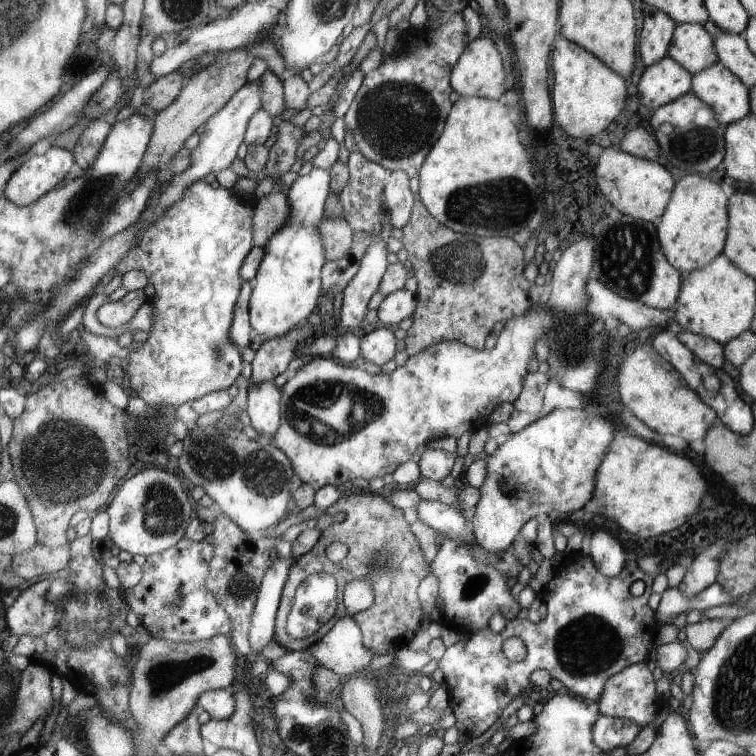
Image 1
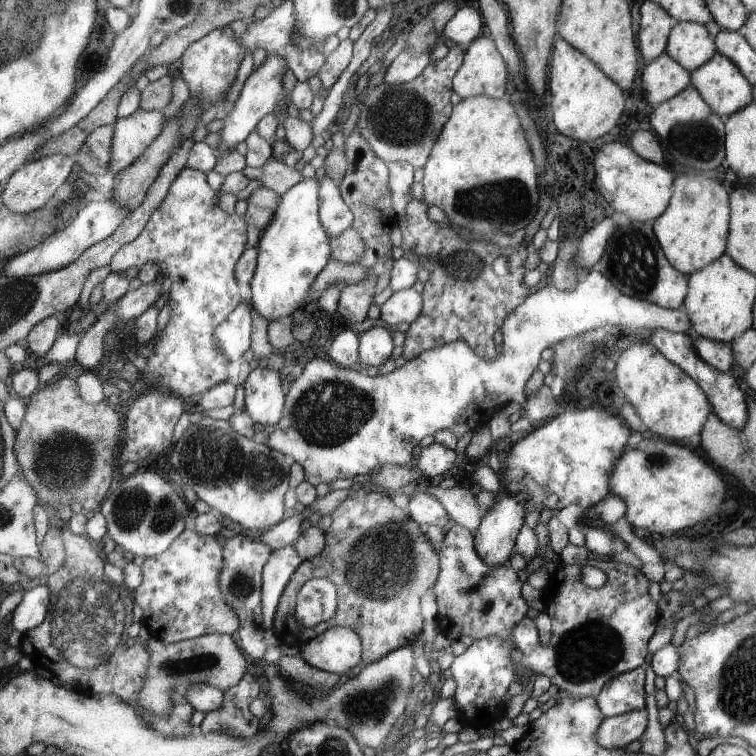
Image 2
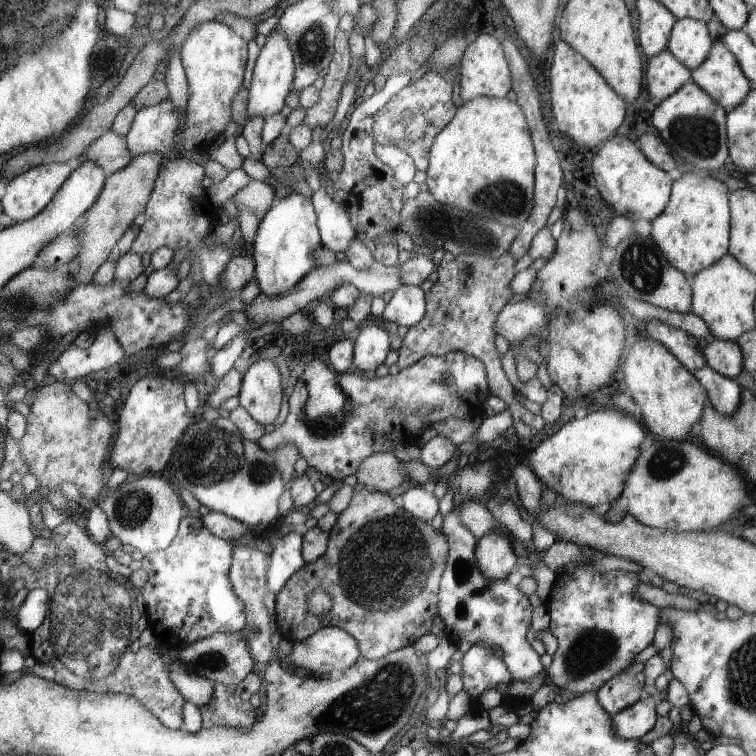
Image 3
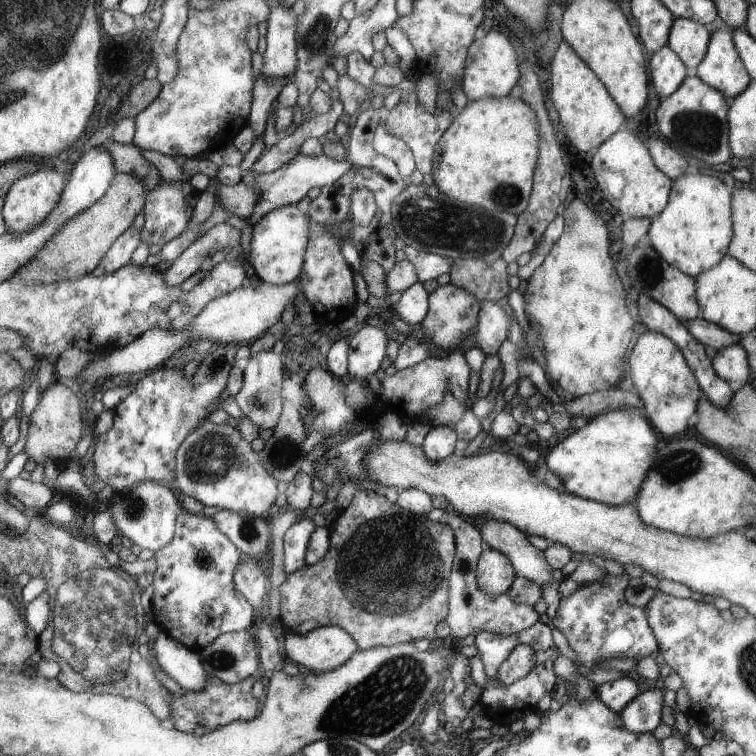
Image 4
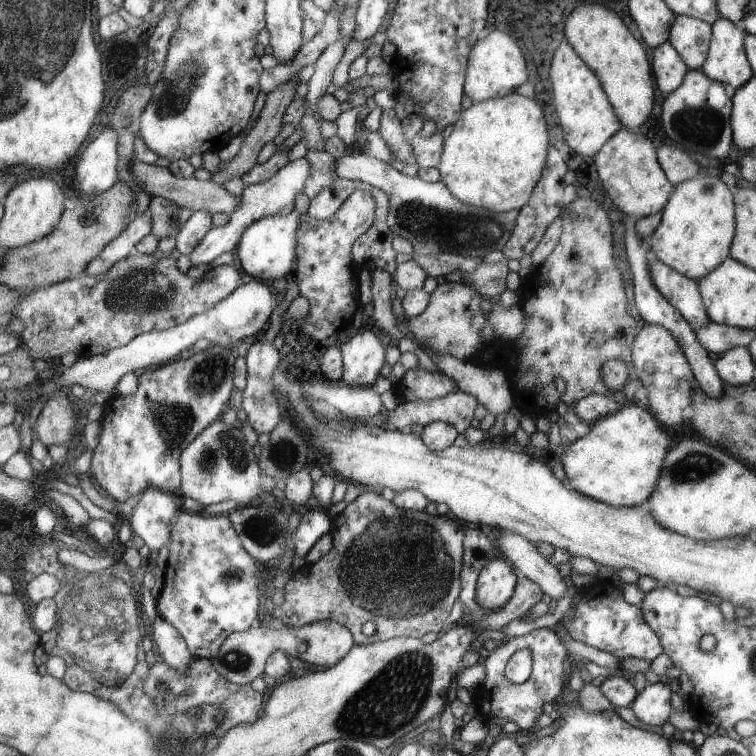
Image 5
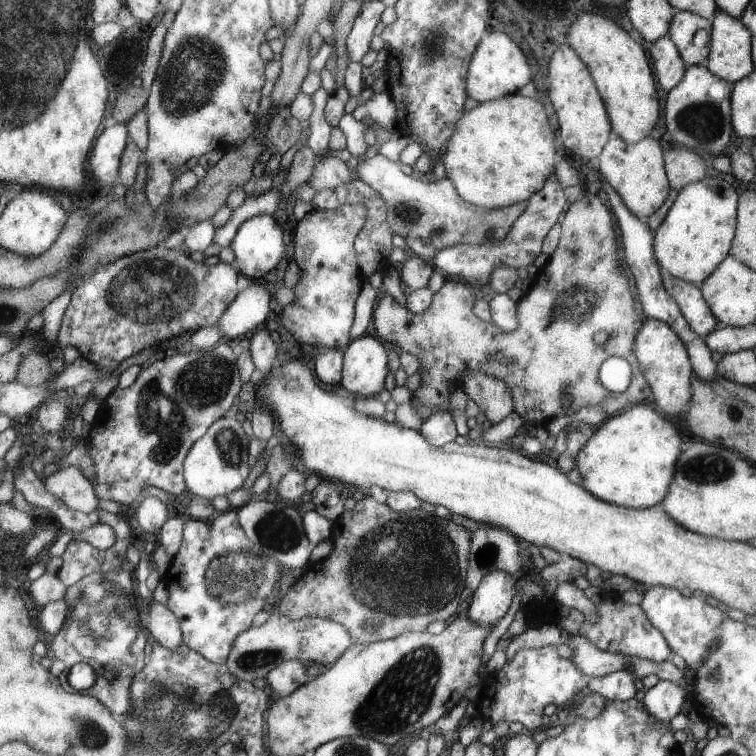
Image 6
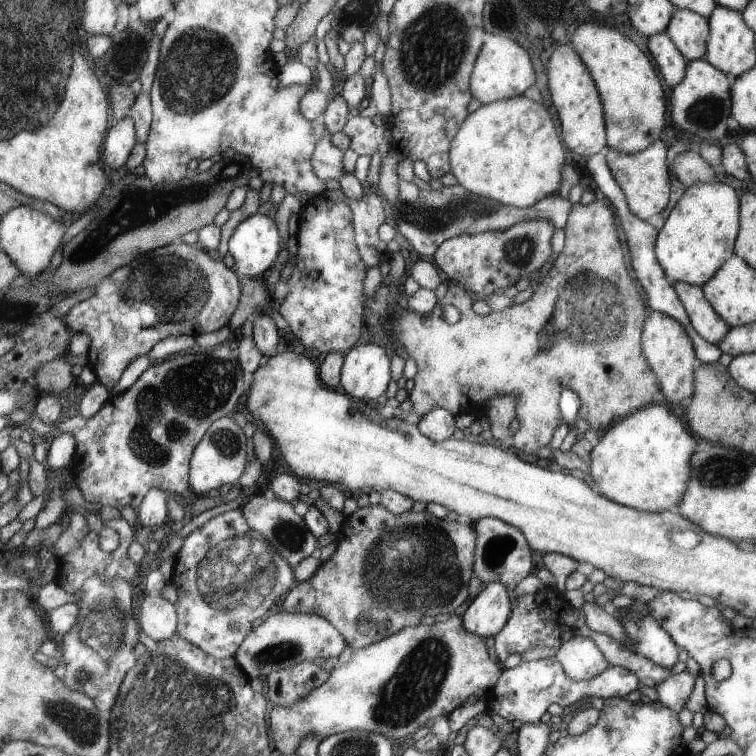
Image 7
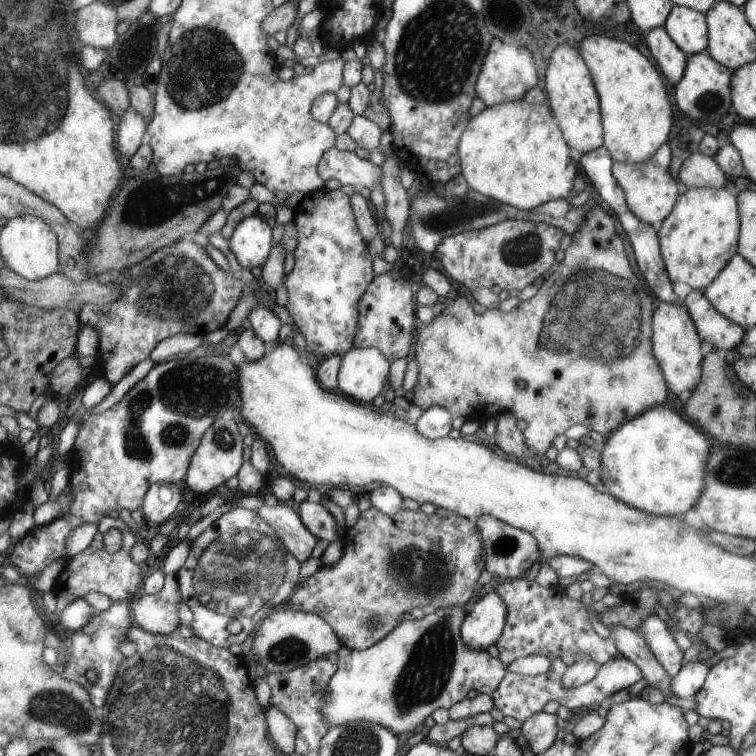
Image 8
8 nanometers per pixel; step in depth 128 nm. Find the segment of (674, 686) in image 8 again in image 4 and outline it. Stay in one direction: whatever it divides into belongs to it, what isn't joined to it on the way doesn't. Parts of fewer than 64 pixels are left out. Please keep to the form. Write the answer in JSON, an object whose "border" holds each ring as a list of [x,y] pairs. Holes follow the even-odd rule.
{"border":[[[659,687],[641,691],[619,713],[623,727],[633,733],[652,733],[661,723],[661,708],[664,702]]]}

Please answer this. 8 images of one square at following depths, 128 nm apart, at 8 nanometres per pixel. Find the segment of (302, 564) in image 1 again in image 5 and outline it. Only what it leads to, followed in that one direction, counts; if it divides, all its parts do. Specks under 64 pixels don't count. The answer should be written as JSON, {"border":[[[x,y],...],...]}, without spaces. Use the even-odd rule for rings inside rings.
{"border":[[[375,492],[358,494],[341,513],[331,518],[330,523],[331,548],[317,562],[305,563],[303,568],[291,572],[284,584],[283,602],[274,606],[271,617],[290,627],[335,621],[352,632],[355,645],[368,645],[393,637],[420,639],[427,632],[439,634],[451,605],[460,594],[463,540],[467,529],[446,515],[404,511]],[[365,622],[372,622],[375,626],[371,636],[361,633]]]}

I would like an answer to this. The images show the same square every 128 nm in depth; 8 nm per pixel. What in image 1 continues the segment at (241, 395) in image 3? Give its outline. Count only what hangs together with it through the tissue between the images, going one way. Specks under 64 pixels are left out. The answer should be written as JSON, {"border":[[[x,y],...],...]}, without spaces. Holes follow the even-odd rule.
{"border":[[[269,379],[263,383],[252,384],[247,388],[245,411],[249,424],[260,434],[260,441],[273,443],[272,436],[280,419],[280,390]]]}

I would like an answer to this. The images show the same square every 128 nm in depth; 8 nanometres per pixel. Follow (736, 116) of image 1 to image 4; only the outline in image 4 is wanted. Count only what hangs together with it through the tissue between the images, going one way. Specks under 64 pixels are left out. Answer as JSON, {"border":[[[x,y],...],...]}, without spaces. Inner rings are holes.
{"border":[[[721,24],[715,29],[712,40],[709,40],[707,55],[692,71],[704,84],[715,88],[730,104],[748,87],[747,70],[737,53],[735,42],[732,40],[732,30]]]}

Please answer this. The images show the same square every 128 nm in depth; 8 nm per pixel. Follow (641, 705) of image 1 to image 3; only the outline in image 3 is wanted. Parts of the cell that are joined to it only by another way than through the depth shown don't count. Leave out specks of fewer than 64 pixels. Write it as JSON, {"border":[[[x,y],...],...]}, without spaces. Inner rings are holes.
{"border":[[[619,672],[595,692],[596,699],[605,712],[613,716],[644,695],[642,688],[646,682],[648,681],[641,672],[635,676]]]}

